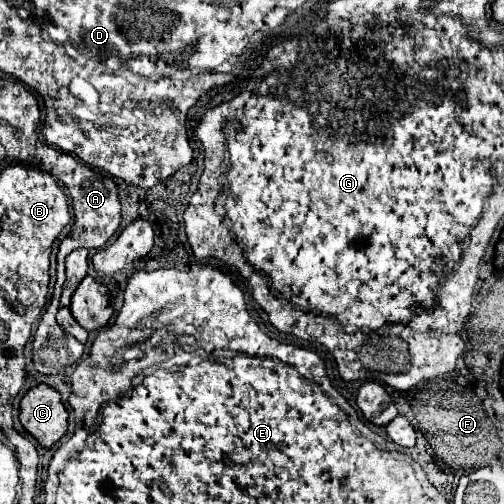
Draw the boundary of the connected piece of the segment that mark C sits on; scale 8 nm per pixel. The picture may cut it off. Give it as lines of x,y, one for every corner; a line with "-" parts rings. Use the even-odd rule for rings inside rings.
45,384
31,388
23,396
19,420
43,448
51,448
67,432
67,410
61,396

